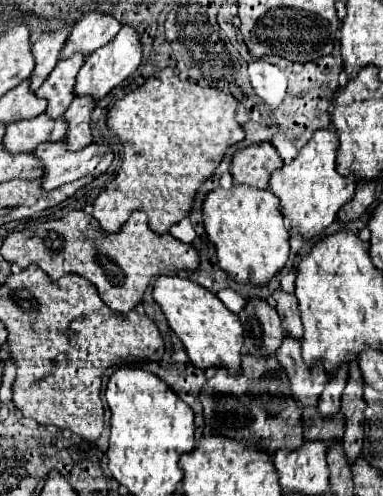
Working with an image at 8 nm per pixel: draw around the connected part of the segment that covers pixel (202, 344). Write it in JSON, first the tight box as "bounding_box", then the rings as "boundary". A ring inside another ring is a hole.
{"bounding_box":[154,276,244,374],"boundary":[[[160,276],[154,286],[154,300],[160,304],[170,328],[182,340],[184,350],[194,368],[226,368],[230,374],[240,372],[240,356],[244,342],[244,328],[236,314],[232,314],[216,294],[178,276]]]}

